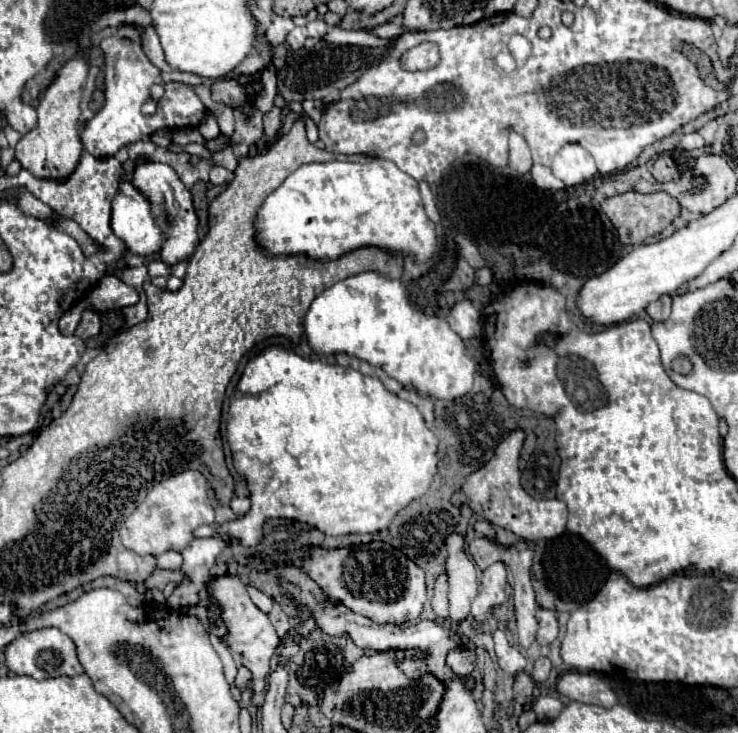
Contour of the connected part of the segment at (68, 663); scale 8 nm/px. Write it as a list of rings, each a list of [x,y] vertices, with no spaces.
[[[37,629],[37,631],[23,633],[13,643],[7,645],[5,663],[13,673],[27,675],[33,679],[49,679],[49,677],[63,677],[63,675],[75,677],[83,673],[83,667],[75,653],[75,643],[59,629]]]

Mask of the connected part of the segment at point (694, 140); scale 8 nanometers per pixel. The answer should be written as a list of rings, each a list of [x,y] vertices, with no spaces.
[[[693,131],[693,133],[687,133],[687,135],[683,135],[683,139],[681,139],[681,149],[685,149],[685,151],[693,151],[693,149],[699,149],[699,147],[703,147],[705,145],[705,141],[703,141],[703,137],[697,133],[697,131]]]

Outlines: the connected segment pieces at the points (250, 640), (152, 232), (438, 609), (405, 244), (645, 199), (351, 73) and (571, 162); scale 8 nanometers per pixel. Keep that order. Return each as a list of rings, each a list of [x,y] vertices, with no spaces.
[[[223,575],[223,577],[213,579],[211,595],[221,605],[221,619],[225,623],[225,627],[227,627],[227,633],[225,633],[227,647],[231,649],[231,653],[237,653],[239,661],[253,673],[251,683],[257,683],[257,685],[261,685],[265,689],[263,679],[269,673],[271,657],[275,655],[277,647],[281,645],[281,639],[275,633],[269,617],[255,607],[255,603],[247,595],[247,589],[245,589],[243,581],[237,575]]]
[[[121,181],[119,183],[119,191],[113,199],[113,213],[111,213],[111,227],[115,231],[115,235],[119,239],[125,241],[127,249],[137,253],[137,255],[153,255],[157,251],[161,251],[163,243],[165,243],[165,233],[161,231],[161,227],[155,221],[153,215],[153,207],[147,201],[147,197],[141,195],[141,191],[129,183],[129,181]]]
[[[443,571],[435,581],[435,593],[433,593],[433,611],[439,619],[445,619],[449,615],[449,599],[447,599],[447,573]]]
[[[379,157],[369,163],[301,165],[265,199],[255,227],[257,241],[269,255],[307,253],[313,259],[337,259],[353,249],[377,245],[427,261],[437,245],[435,225],[425,215],[417,181]]]
[[[635,189],[621,193],[621,195],[613,195],[613,197],[605,197],[601,201],[601,209],[603,213],[609,217],[609,221],[613,223],[613,227],[617,229],[619,241],[623,245],[641,245],[647,239],[659,235],[667,225],[671,225],[671,221],[679,215],[679,201],[675,197],[671,197],[665,191],[655,191],[655,193],[639,193]]]
[[[389,39],[389,45],[385,47],[355,47],[355,45],[333,45],[329,41],[319,41],[311,51],[299,49],[291,55],[287,61],[289,67],[285,67],[279,77],[279,93],[285,97],[285,101],[303,101],[313,99],[315,103],[333,101],[339,91],[343,91],[347,85],[355,83],[371,65],[377,65],[381,59],[385,59],[385,53],[393,49],[397,39]]]
[[[569,143],[569,145],[561,147],[561,151],[555,155],[555,159],[551,163],[551,171],[567,187],[579,185],[597,175],[593,157],[589,155],[589,151],[585,151],[577,143]]]

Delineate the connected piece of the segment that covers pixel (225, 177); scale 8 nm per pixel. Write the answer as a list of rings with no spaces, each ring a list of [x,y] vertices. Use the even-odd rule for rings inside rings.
[[[213,165],[211,171],[209,171],[209,181],[213,185],[221,185],[221,183],[229,183],[233,179],[233,171],[227,171],[225,167],[221,165]]]

